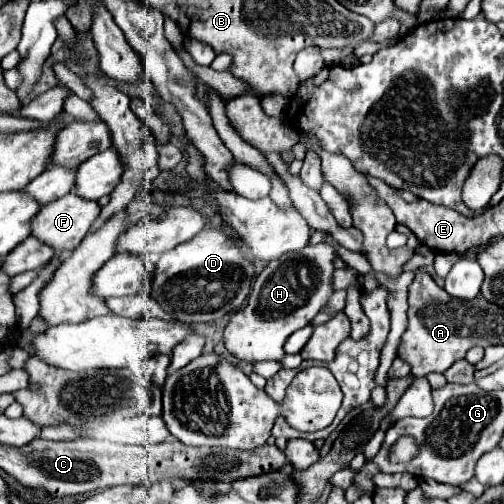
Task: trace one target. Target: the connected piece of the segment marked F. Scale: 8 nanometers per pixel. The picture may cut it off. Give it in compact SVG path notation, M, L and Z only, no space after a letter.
M69 193L65 197L59 197L57 201L41 207L41 213L37 213L37 217L33 219L33 233L31 235L41 239L43 243L49 243L57 251L63 251L63 249L73 251L79 245L79 241L89 233L89 229L93 227L99 213L101 213L101 207L97 205L97 201L89 201L79 195Z

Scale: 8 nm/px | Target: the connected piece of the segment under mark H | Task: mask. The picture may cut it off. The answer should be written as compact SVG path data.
M329 243L307 245L299 251L289 251L279 259L269 261L253 283L247 307L237 311L225 327L225 347L237 357L251 363L265 359L281 361L285 357L283 345L291 333L303 329L313 317L327 307L333 295L333 273L337 249Z

